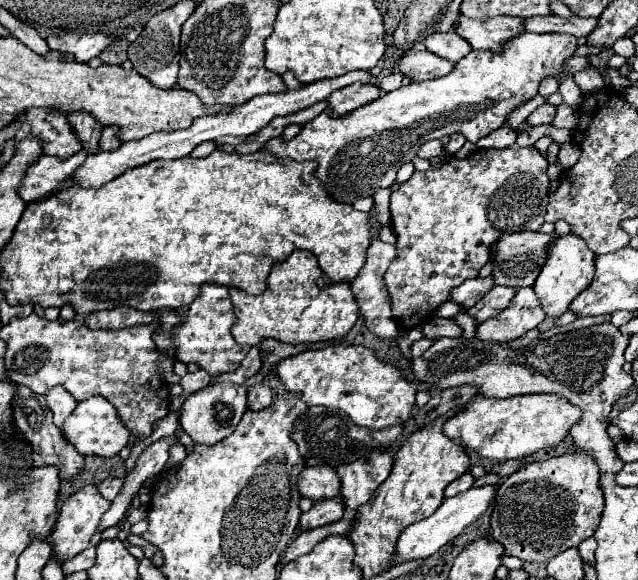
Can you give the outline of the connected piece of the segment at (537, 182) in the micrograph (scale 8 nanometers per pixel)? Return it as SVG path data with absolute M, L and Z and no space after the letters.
M514 144L504 150L476 150L464 160L450 156L438 168L414 172L410 180L398 188L398 192L392 192L390 214L398 254L384 274L384 284L390 292L392 312L400 328L414 328L426 322L432 318L436 306L448 300L454 286L460 286L470 278L478 278L480 268L490 258L490 246L502 236L502 232L540 230L544 224L550 186L546 166L548 162L534 146L520 148Z

